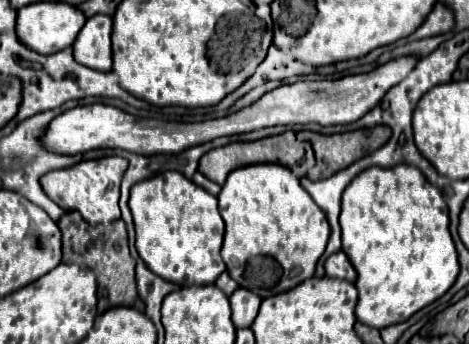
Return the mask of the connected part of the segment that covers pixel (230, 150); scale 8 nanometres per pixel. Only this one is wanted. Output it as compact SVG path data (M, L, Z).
M284 132L284 134L276 134L276 136L268 136L268 138L260 138L260 140L254 140L254 142L232 142L228 146L222 146L222 148L216 148L212 152L206 152L202 158L200 158L200 166L198 170L210 178L212 182L216 184L224 184L226 176L236 170L236 168L242 168L242 166L250 166L250 164L262 164L262 162L274 162L274 164L282 164L290 170L294 170L294 174L298 178L304 178L306 172L314 166L314 152L312 152L312 146L308 142L300 142L296 140L294 132Z

